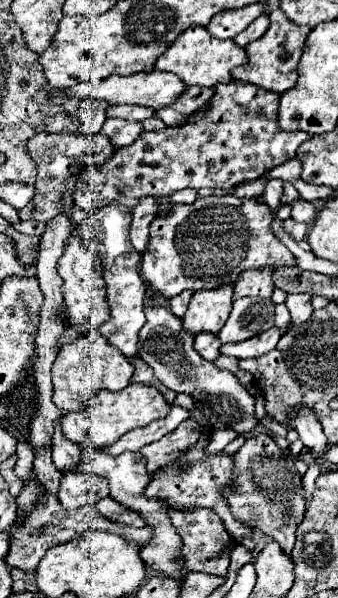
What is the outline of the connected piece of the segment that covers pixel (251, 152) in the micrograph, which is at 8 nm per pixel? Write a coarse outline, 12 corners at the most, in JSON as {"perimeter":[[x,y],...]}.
{"perimeter":[[216,85],[208,109],[144,131],[80,173],[86,211],[180,189],[230,189],[310,137],[280,95]]}

